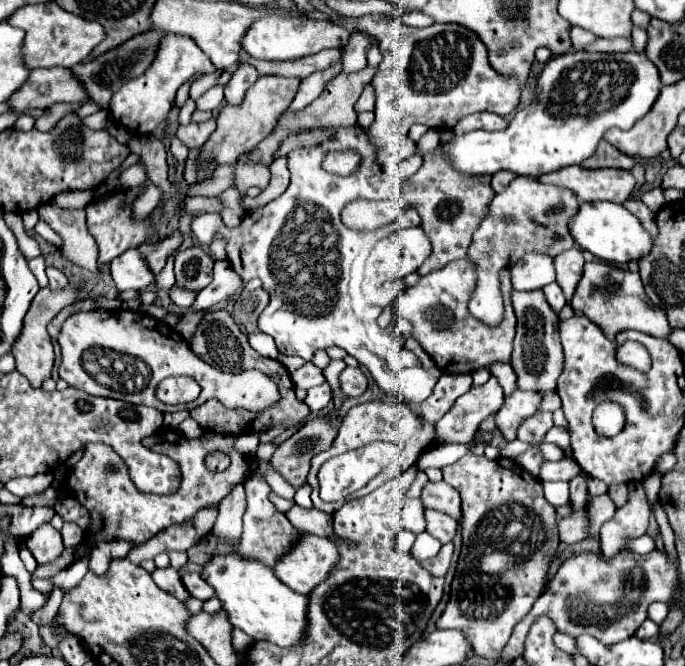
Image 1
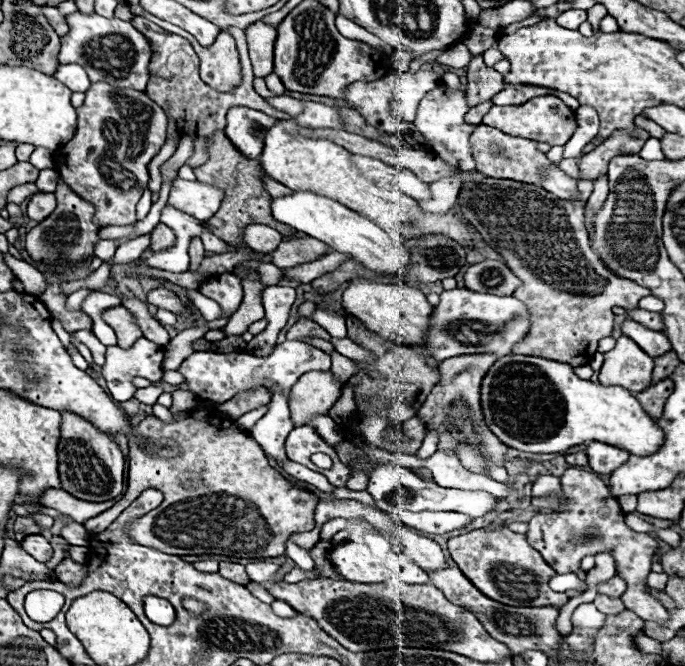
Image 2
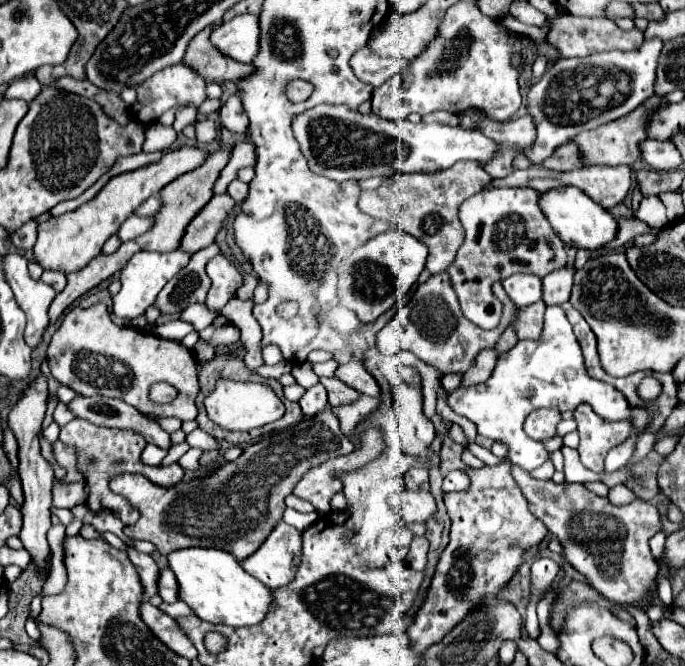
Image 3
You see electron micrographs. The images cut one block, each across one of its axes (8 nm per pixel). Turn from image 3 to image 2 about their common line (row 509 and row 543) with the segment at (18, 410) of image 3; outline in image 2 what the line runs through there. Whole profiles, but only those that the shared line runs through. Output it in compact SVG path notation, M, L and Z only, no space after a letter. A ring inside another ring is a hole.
M32 534L22 540L22 548L30 552L38 562L48 562L52 558L52 544L42 534Z

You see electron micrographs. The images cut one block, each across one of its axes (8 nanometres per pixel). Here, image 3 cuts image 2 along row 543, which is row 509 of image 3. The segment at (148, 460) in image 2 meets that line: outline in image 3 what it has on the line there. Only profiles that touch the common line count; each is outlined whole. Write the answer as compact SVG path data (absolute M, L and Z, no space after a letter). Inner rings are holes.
M324 408L292 428L266 434L256 444L244 448L238 460L218 466L204 478L182 480L172 488L162 488L140 474L122 474L112 480L112 490L140 512L140 520L124 528L128 538L148 540L160 554L202 546L218 548L244 560L260 548L272 528L282 520L286 510L284 498L292 494L302 476L322 462L354 450L356 446L342 436L338 418L330 408Z

